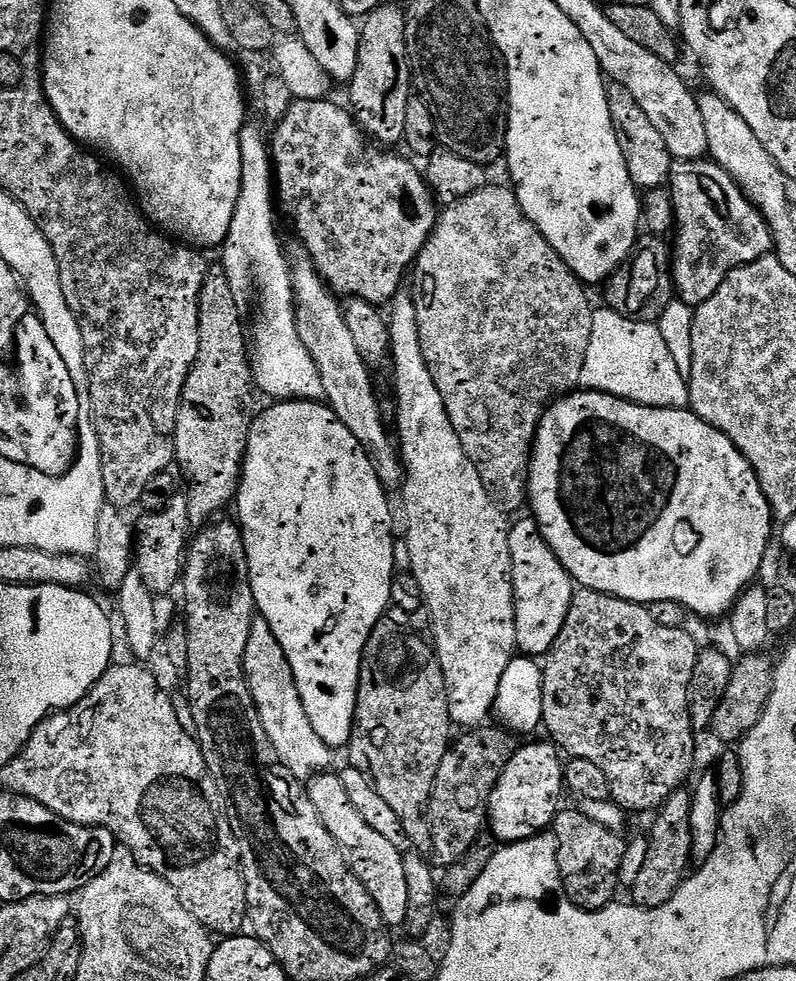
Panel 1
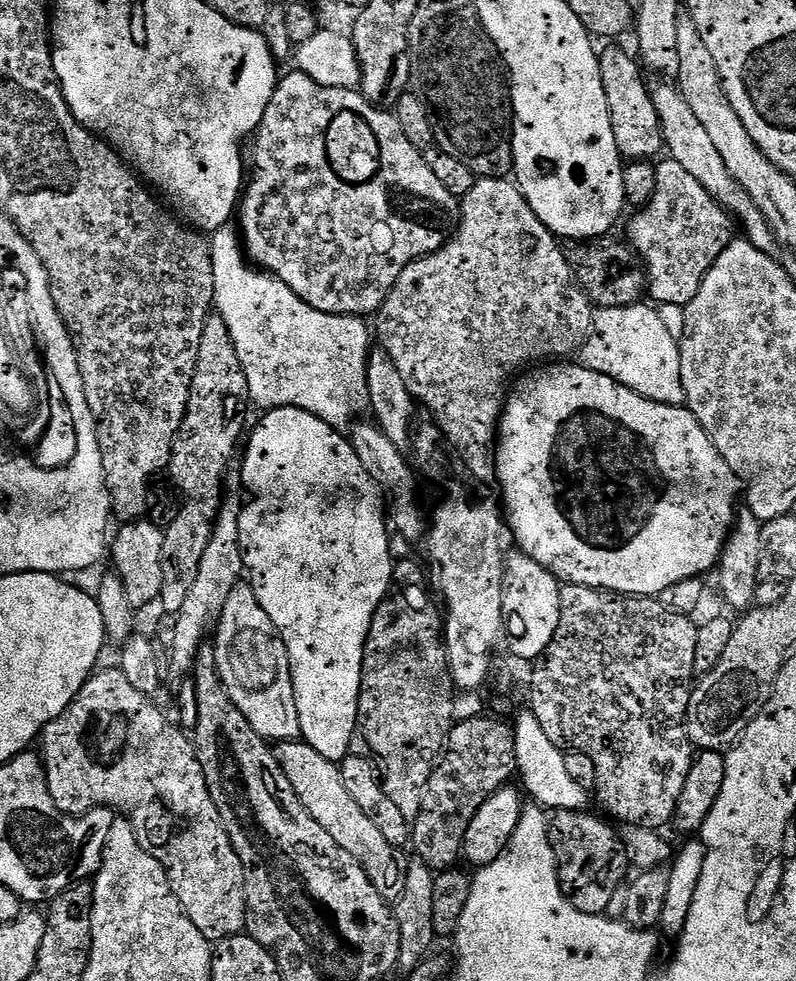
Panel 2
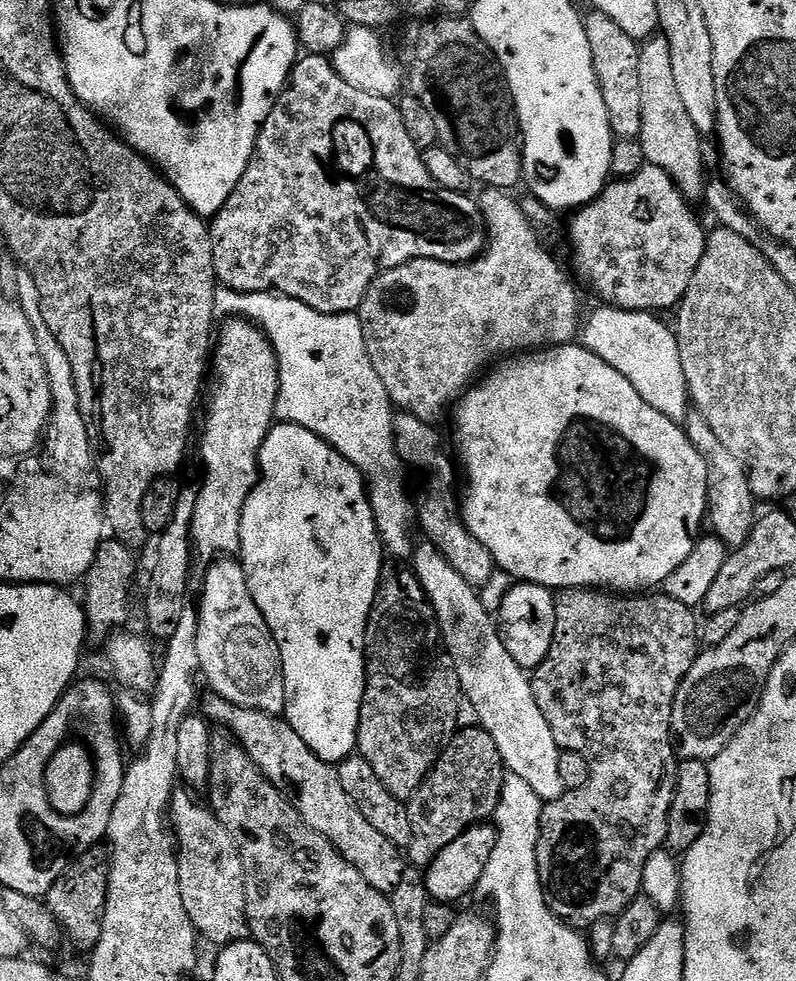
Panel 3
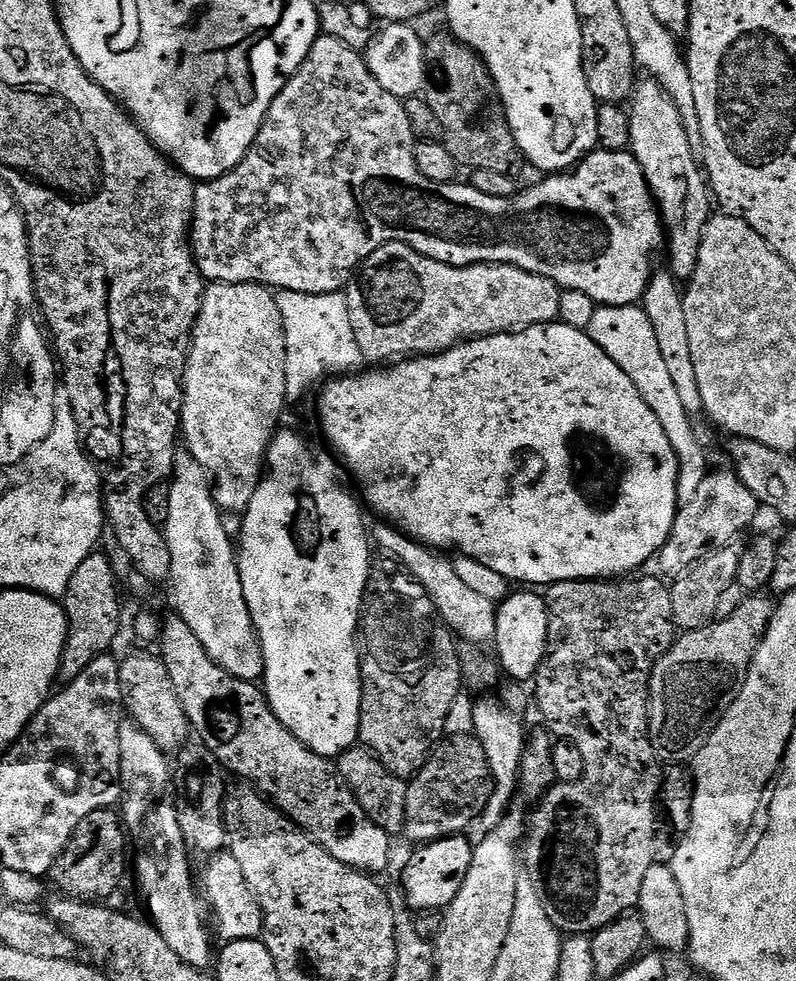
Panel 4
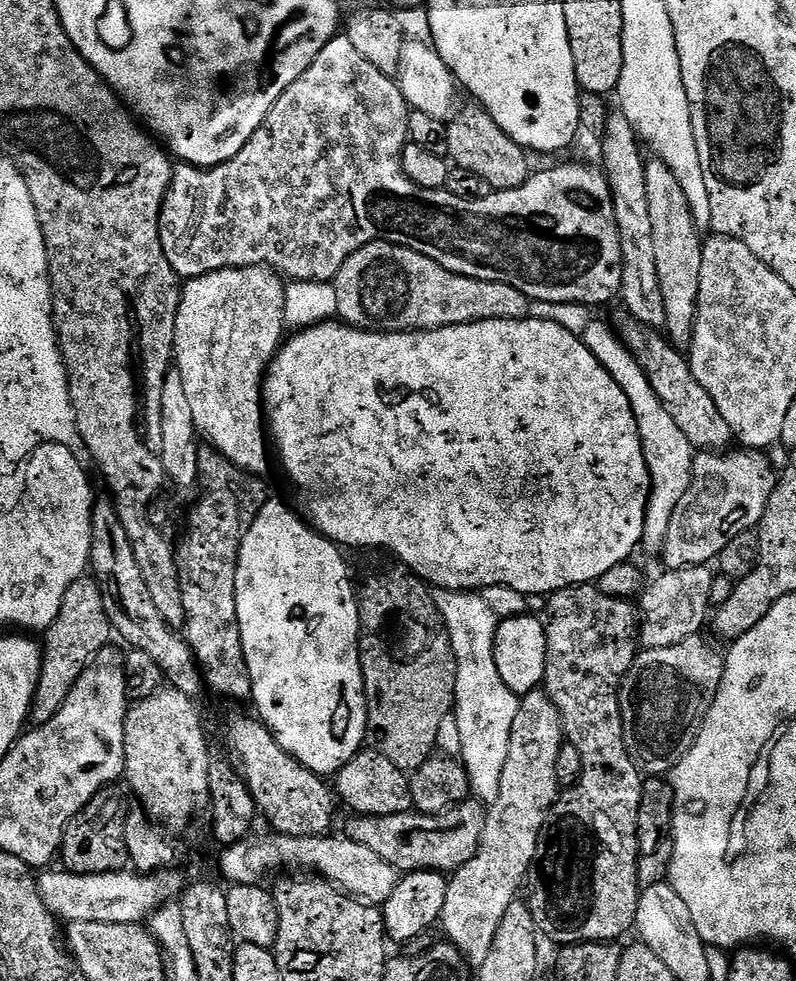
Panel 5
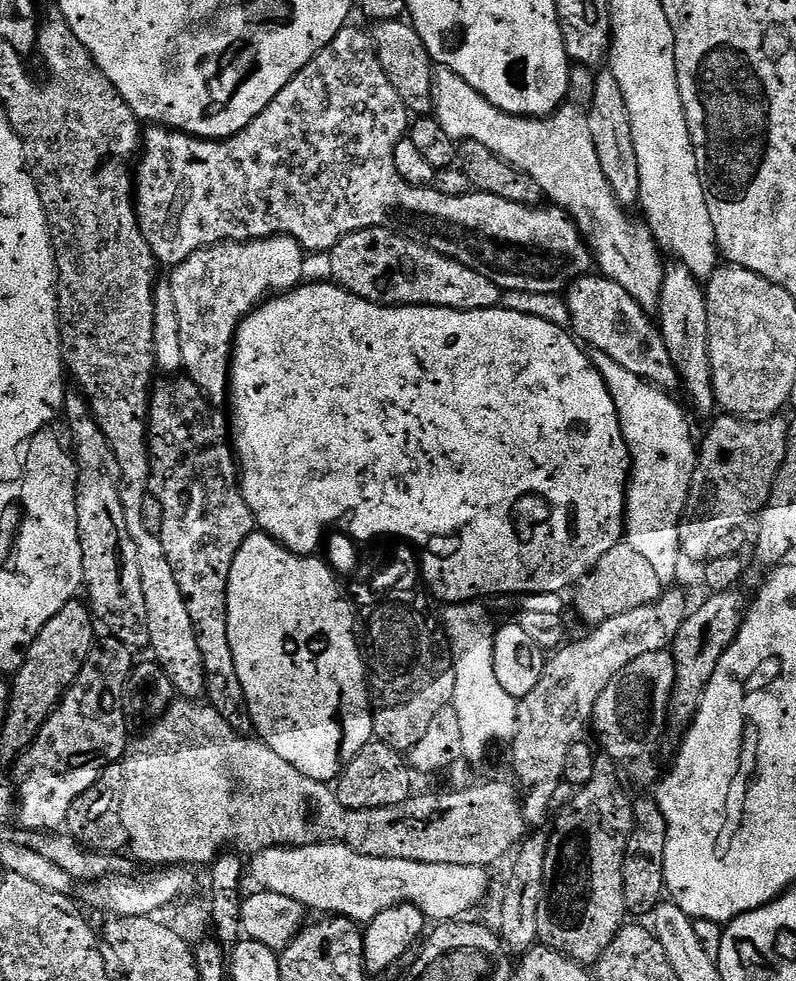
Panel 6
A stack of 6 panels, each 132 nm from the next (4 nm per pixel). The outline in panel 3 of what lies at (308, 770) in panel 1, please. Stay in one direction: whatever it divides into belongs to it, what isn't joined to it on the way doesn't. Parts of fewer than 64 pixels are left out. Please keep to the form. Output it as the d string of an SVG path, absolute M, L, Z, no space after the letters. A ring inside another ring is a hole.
M220 558L209 568L212 569L204 580L204 589L200 592L200 604L198 603L198 660L203 679L208 679L208 684L212 687L209 689L215 695L226 698L226 702L279 717L286 706L282 658L278 642L270 626L266 626L266 618L262 618L262 610L254 606L254 598L246 586L244 566L239 559Z

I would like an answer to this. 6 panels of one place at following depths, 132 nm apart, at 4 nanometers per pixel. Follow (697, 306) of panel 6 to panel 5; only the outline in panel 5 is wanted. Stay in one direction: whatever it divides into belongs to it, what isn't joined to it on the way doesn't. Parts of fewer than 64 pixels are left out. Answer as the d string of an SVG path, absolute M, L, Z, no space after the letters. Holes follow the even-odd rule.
M652 158L646 163L646 194L650 198L650 223L654 225L654 254L658 257L658 282L662 285L662 302L666 302L666 335L677 348L688 350L692 347L692 326L696 322L698 306L698 286L702 278L701 229L690 210L686 190L674 178L671 170L661 160Z

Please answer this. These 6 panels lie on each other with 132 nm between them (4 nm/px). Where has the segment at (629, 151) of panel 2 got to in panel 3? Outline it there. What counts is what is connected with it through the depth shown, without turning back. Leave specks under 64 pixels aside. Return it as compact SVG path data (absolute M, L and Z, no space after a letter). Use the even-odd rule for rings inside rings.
M592 10L583 17L586 42L590 42L590 58L594 58L594 74L606 102L606 114L613 137L635 141L642 130L642 93L638 82L638 54L640 44L614 18L604 12Z

